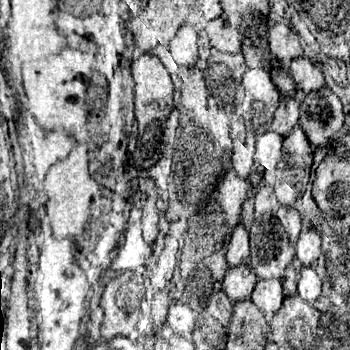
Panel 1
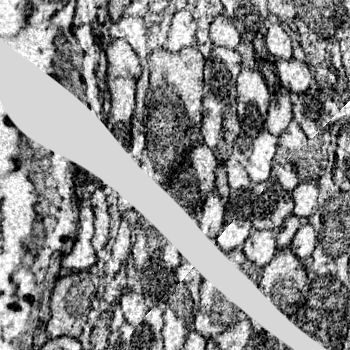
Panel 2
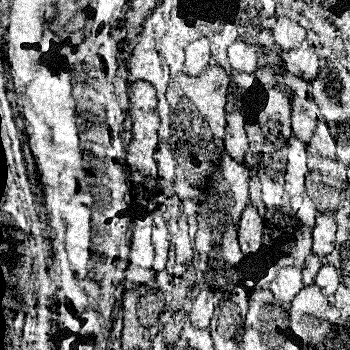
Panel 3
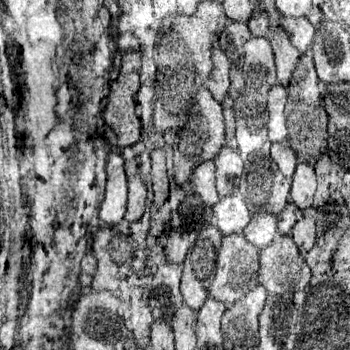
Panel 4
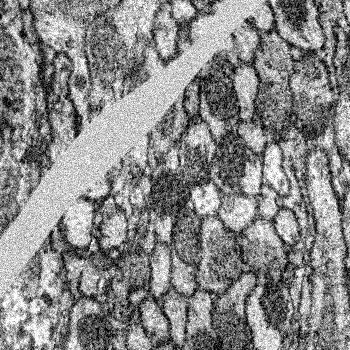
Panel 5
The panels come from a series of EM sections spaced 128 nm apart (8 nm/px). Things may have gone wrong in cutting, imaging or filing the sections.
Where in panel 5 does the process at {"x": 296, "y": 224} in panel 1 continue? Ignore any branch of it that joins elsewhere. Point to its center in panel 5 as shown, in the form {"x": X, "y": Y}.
{"x": 252, "y": 133}

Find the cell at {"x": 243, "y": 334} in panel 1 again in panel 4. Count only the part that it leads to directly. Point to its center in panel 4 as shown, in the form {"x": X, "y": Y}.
{"x": 237, "y": 275}

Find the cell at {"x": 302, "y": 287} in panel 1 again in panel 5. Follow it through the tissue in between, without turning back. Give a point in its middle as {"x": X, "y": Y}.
{"x": 286, "y": 225}

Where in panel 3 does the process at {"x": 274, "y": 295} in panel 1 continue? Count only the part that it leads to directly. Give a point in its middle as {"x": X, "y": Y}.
{"x": 289, "y": 283}

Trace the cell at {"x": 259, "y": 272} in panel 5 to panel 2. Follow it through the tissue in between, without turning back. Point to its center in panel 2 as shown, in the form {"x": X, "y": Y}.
{"x": 283, "y": 282}

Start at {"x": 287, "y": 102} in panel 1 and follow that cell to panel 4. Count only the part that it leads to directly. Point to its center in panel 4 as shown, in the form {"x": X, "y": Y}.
{"x": 287, "y": 57}

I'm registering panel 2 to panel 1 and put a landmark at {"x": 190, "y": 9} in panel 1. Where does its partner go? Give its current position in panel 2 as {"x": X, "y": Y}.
{"x": 198, "y": 10}

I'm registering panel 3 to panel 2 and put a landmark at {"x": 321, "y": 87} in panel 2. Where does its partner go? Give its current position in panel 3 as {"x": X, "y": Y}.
{"x": 343, "y": 79}

